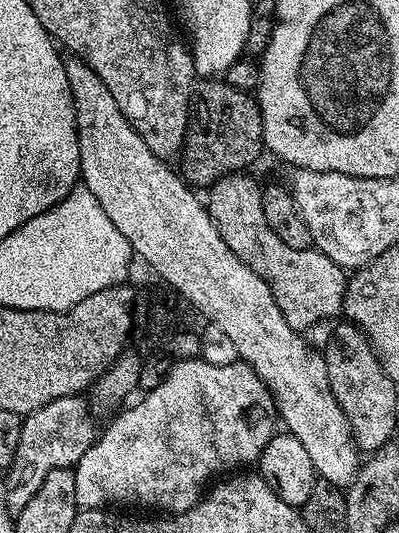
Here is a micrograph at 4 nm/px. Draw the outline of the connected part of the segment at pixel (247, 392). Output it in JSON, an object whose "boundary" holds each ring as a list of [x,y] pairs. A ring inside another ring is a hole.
{"boundary":[[[199,357],[196,359],[188,359],[182,363],[173,363],[170,371],[166,373],[165,380],[157,383],[130,411],[122,413],[118,419],[113,419],[109,423],[109,428],[102,430],[99,437],[91,445],[91,449],[87,449],[87,453],[83,453],[83,457],[78,461],[76,467],[72,468],[75,477],[75,501],[78,508],[81,509],[101,509],[106,505],[117,505],[113,503],[131,503],[133,505],[145,505],[147,507],[158,507],[161,513],[176,513],[178,511],[186,511],[197,504],[197,500],[202,498],[203,486],[212,475],[217,475],[225,471],[232,472],[236,470],[240,463],[256,464],[261,458],[263,449],[272,441],[275,428],[278,426],[279,416],[277,414],[277,404],[273,401],[273,395],[267,389],[267,385],[253,371],[252,367],[244,361],[238,361],[231,365],[207,365],[207,361],[203,361]]]}

